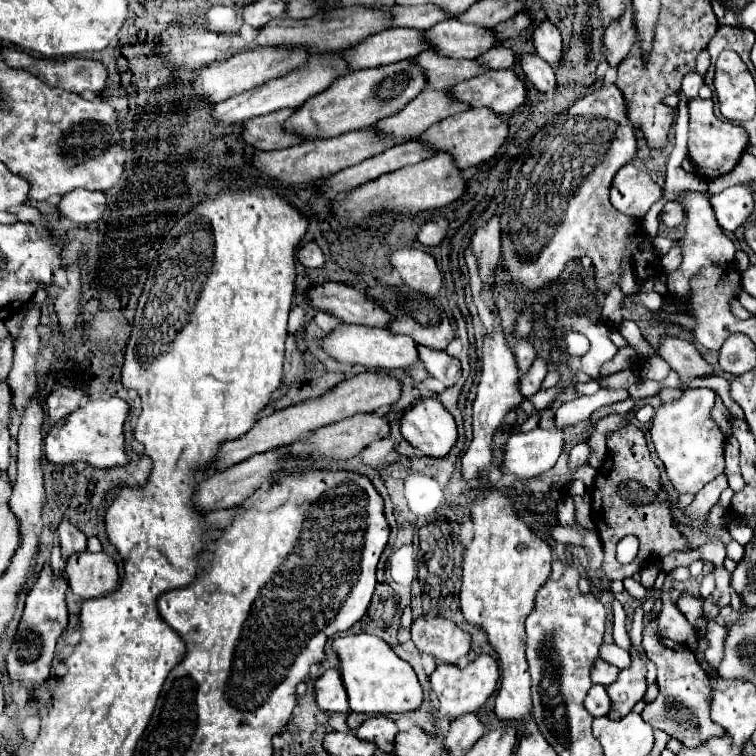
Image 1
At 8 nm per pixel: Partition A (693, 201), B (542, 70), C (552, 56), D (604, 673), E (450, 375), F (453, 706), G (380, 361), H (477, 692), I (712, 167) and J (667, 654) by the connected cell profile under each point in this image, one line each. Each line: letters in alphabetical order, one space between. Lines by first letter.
A
B
C
D
E
F H
G
I
J

